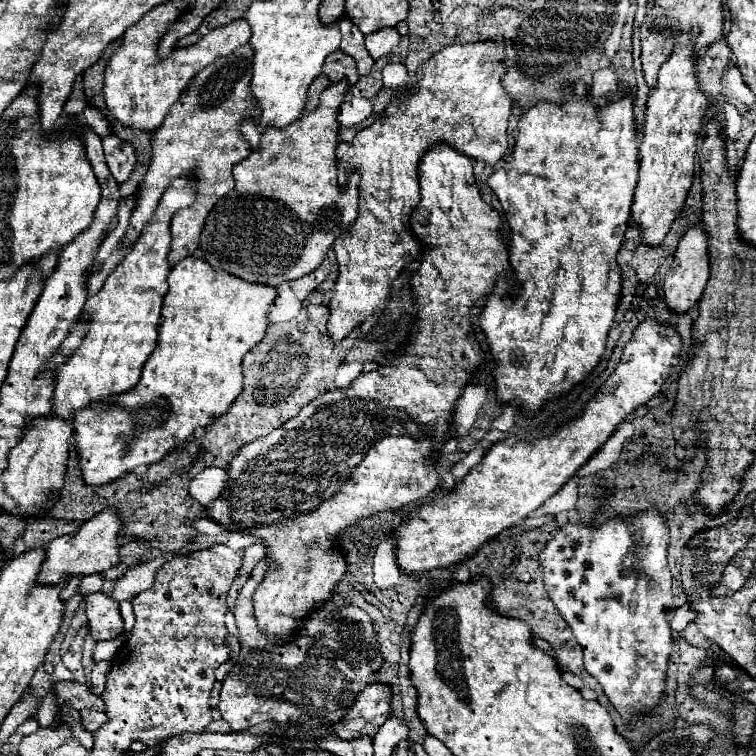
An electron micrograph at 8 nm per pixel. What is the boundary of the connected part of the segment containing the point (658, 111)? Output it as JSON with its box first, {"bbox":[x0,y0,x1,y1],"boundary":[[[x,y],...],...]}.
{"bbox":[631,31,707,247],"boundary":[[[683,31],[675,41],[671,57],[659,71],[657,87],[647,99],[647,117],[639,145],[641,169],[639,185],[631,205],[631,217],[635,217],[635,225],[639,225],[639,237],[651,247],[663,243],[693,185],[695,145],[707,107],[707,97],[697,83],[693,37]]]}

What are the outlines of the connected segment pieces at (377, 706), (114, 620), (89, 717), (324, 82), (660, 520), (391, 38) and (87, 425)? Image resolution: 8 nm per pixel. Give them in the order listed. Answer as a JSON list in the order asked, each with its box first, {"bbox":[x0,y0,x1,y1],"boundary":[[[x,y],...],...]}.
[{"bbox":[333,683,391,739],"boundary":[[[373,683],[357,695],[357,701],[343,717],[343,721],[333,725],[333,731],[341,739],[355,739],[363,735],[373,737],[377,729],[385,723],[385,719],[389,719],[391,713],[389,703],[391,703],[389,687]]]},{"bbox":[85,591,123,641],"boundary":[[[103,591],[89,593],[85,597],[85,609],[89,617],[89,631],[95,641],[113,639],[123,633],[123,619],[119,611],[119,603],[105,595]]]},{"bbox":[81,713,105,731],"boundary":[[[81,713],[81,725],[87,731],[97,731],[105,723],[105,713]]]},{"bbox":[307,75,331,111],"boundary":[[[319,75],[319,77],[313,81],[313,85],[311,85],[311,97],[309,97],[309,103],[307,103],[307,109],[309,109],[309,111],[313,111],[313,109],[317,107],[315,101],[319,99],[319,93],[325,91],[329,85],[331,85],[331,81],[329,81],[325,75]]]},{"bbox":[539,507,675,715],"boundary":[[[649,507],[637,515],[609,517],[595,527],[567,523],[539,553],[549,599],[557,605],[561,617],[565,617],[575,639],[583,647],[585,669],[601,683],[609,701],[621,715],[655,707],[665,689],[667,659],[673,649],[671,619],[675,613],[667,547],[669,525],[665,515],[657,507]]]},{"bbox":[365,27,401,59],"boundary":[[[397,27],[379,29],[377,33],[365,35],[365,47],[373,59],[389,55],[393,51],[393,47],[399,45],[399,41],[401,41],[401,35],[399,35]]]},{"bbox":[73,257,277,485],"boundary":[[[185,257],[185,261],[179,261],[171,273],[169,273],[169,291],[163,299],[163,311],[161,311],[161,325],[159,325],[159,341],[157,341],[157,347],[155,351],[151,353],[151,357],[147,359],[145,367],[143,367],[143,375],[139,379],[139,383],[119,395],[119,397],[111,397],[109,401],[107,399],[101,399],[97,403],[93,403],[91,407],[83,409],[83,411],[77,411],[75,413],[75,419],[73,419],[73,427],[75,427],[75,435],[77,435],[77,449],[79,449],[79,461],[81,461],[81,469],[83,469],[83,479],[85,483],[89,485],[101,485],[101,483],[109,483],[113,479],[117,479],[121,473],[127,473],[127,471],[133,471],[135,467],[139,465],[151,465],[151,463],[157,463],[165,453],[185,445],[189,441],[189,437],[193,435],[193,431],[197,427],[207,427],[211,425],[219,415],[223,415],[231,403],[241,395],[241,389],[243,389],[243,373],[241,373],[241,361],[243,361],[243,355],[253,349],[265,335],[265,329],[269,325],[269,309],[273,305],[277,297],[277,287],[271,287],[271,285],[257,285],[257,283],[249,283],[249,281],[241,281],[241,277],[233,277],[231,273],[225,273],[223,269],[213,269],[203,257]]]}]

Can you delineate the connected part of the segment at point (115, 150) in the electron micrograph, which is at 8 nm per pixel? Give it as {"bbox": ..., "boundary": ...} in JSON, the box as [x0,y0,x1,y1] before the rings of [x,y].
{"bbox":[103,137,137,183],"boundary":[[[117,137],[117,141],[105,139],[103,151],[105,151],[105,159],[107,159],[111,175],[117,179],[117,183],[123,183],[129,177],[129,173],[133,171],[133,165],[137,161],[133,145],[127,141],[121,141],[119,137]]]}

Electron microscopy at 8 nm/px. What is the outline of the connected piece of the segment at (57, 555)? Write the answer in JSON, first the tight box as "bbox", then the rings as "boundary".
{"bbox":[39,509,121,585],"boundary":[[[103,509],[101,513],[93,515],[89,521],[79,525],[73,533],[61,535],[53,539],[47,545],[47,557],[41,565],[39,581],[55,585],[61,583],[61,577],[65,575],[91,575],[91,573],[103,573],[119,563],[119,537],[121,537],[121,515],[115,509]]]}

